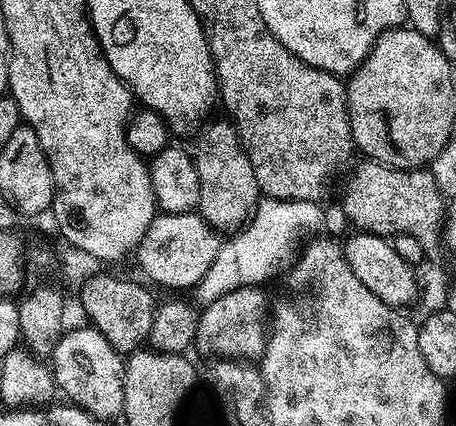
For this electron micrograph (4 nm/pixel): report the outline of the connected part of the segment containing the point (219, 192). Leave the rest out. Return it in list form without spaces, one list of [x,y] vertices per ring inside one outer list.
[[[228,119],[215,120],[204,125],[195,151],[199,174],[199,213],[214,230],[240,230],[253,219],[253,212],[262,199],[261,187],[255,182],[251,158],[247,158],[236,128]]]

